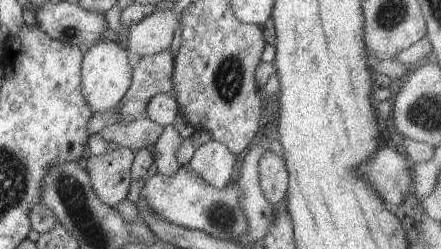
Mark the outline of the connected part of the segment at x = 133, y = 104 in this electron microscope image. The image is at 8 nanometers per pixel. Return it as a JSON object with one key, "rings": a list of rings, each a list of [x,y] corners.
{"rings":[[[169,47],[153,55],[133,59],[130,85],[118,101],[118,123],[126,125],[144,115],[148,101],[157,94],[172,95],[171,76],[174,55]]]}

